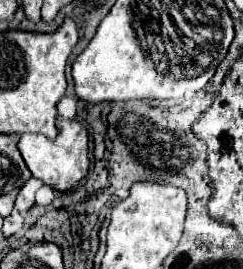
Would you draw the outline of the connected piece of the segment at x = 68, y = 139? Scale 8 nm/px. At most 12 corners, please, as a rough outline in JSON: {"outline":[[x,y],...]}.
{"outline":[[58,117],[58,137],[24,133],[30,173],[64,193],[90,169],[88,131]]}

